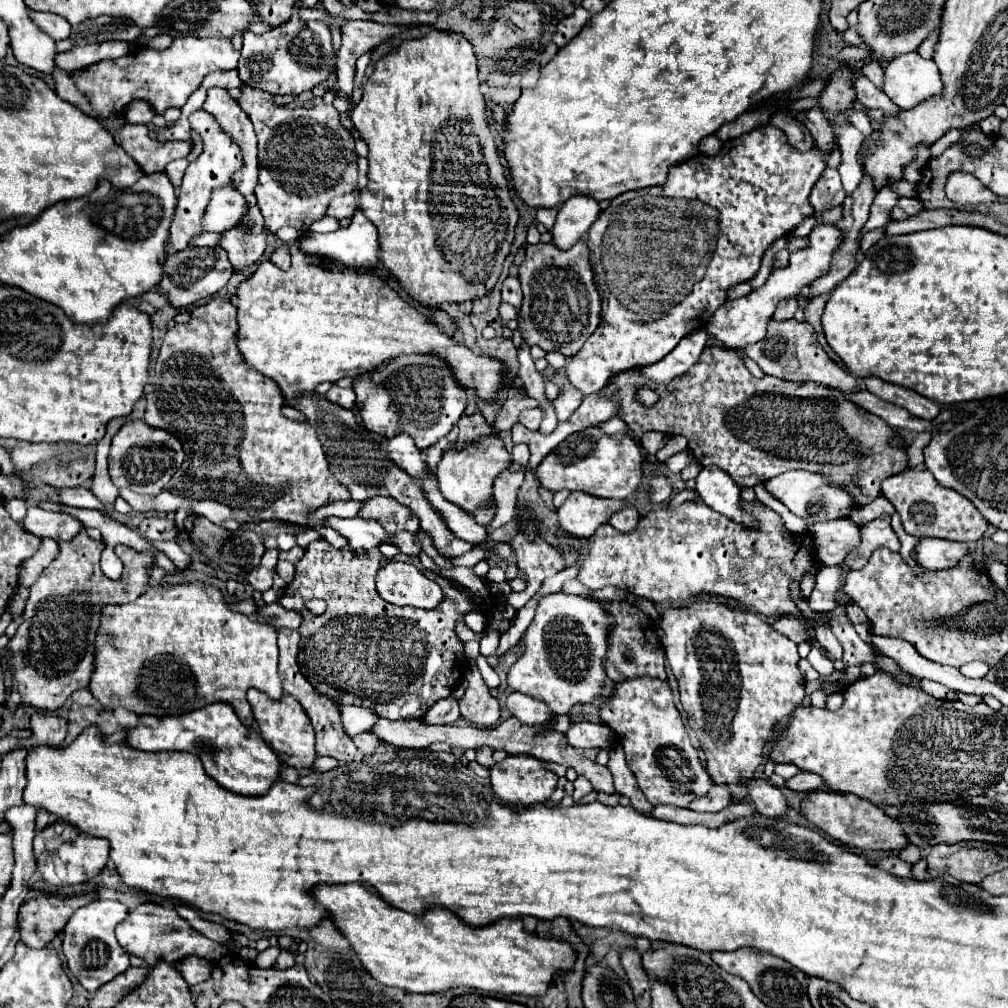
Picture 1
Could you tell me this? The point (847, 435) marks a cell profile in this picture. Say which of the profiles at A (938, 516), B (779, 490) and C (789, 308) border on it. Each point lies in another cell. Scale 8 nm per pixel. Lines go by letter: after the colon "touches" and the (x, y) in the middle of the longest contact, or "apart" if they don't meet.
A: touches (890, 476)
B: touches (807, 470)
C: apart

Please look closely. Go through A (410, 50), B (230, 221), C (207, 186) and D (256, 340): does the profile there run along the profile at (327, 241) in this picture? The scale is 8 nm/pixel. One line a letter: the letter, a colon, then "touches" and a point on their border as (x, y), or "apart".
A: touches (376, 233)
B: apart
C: apart
D: touches (331, 259)

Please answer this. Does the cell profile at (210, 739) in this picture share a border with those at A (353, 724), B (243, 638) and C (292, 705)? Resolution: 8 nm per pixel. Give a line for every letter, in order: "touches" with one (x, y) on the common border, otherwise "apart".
A: apart
B: touches (200, 708)
C: touches (268, 744)

